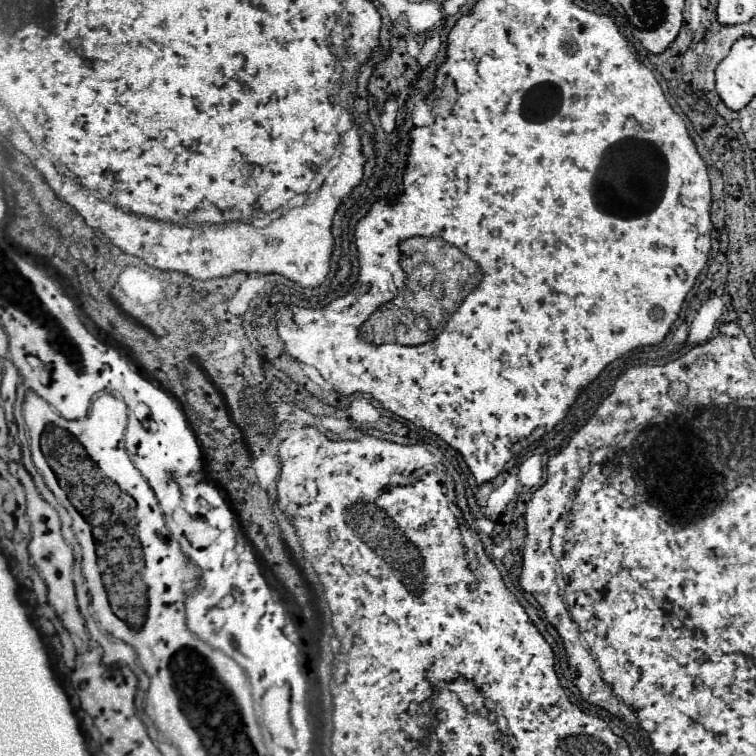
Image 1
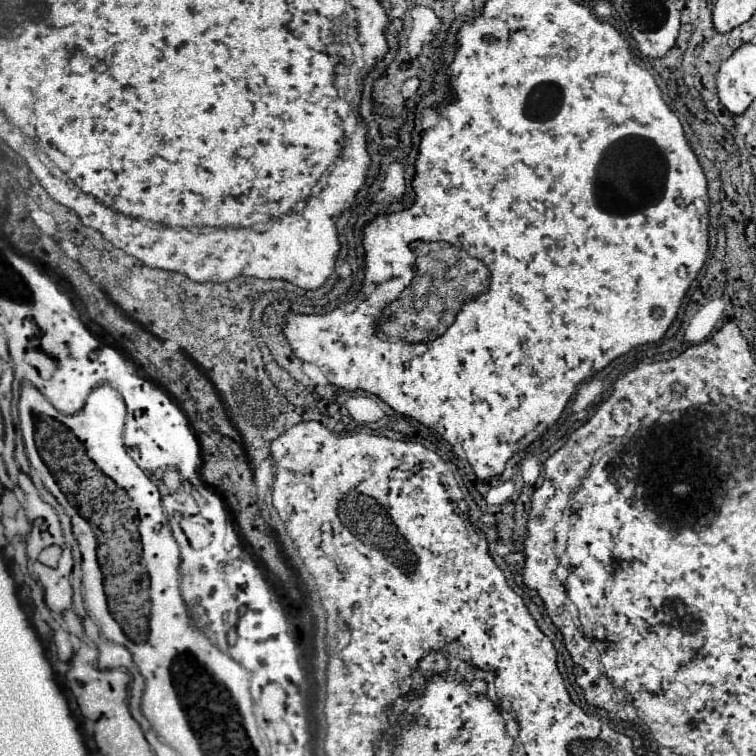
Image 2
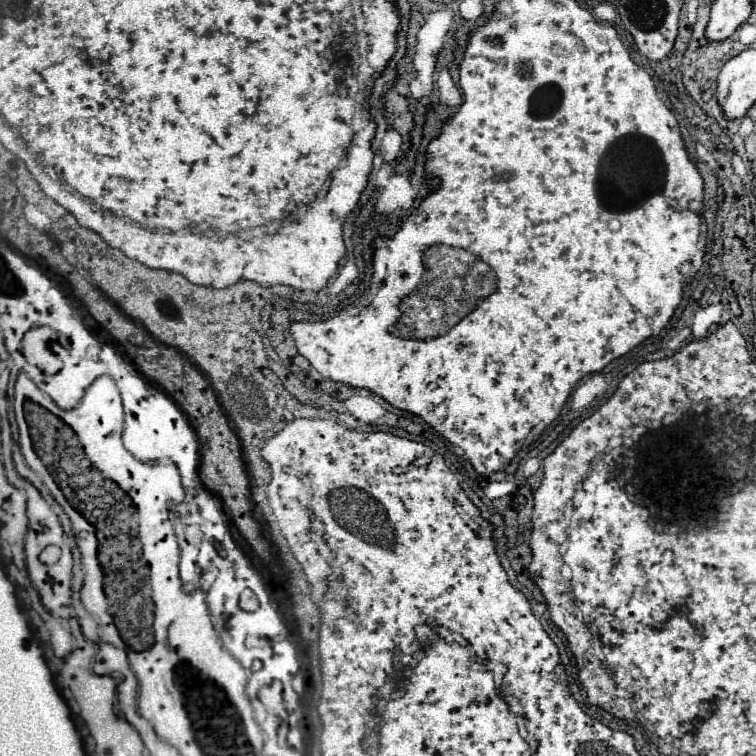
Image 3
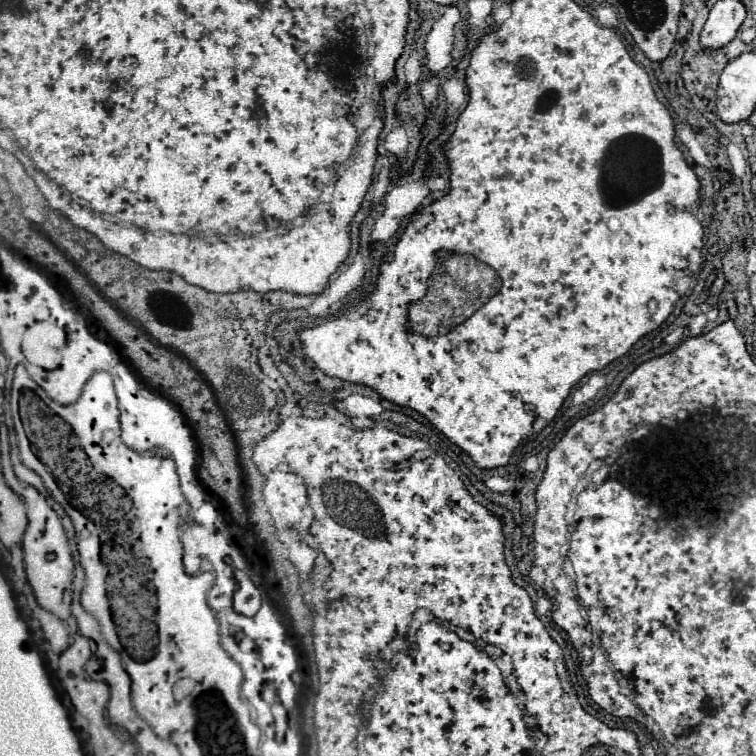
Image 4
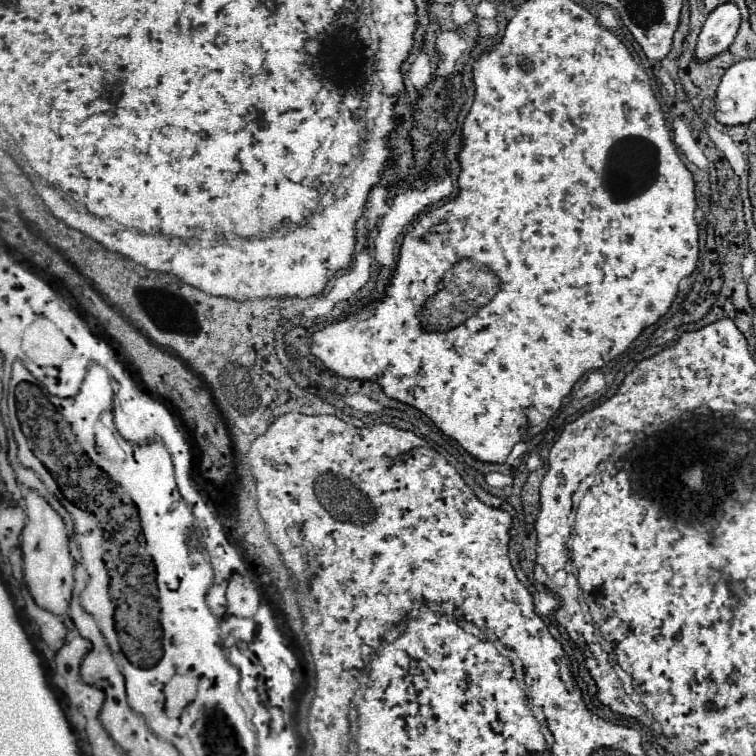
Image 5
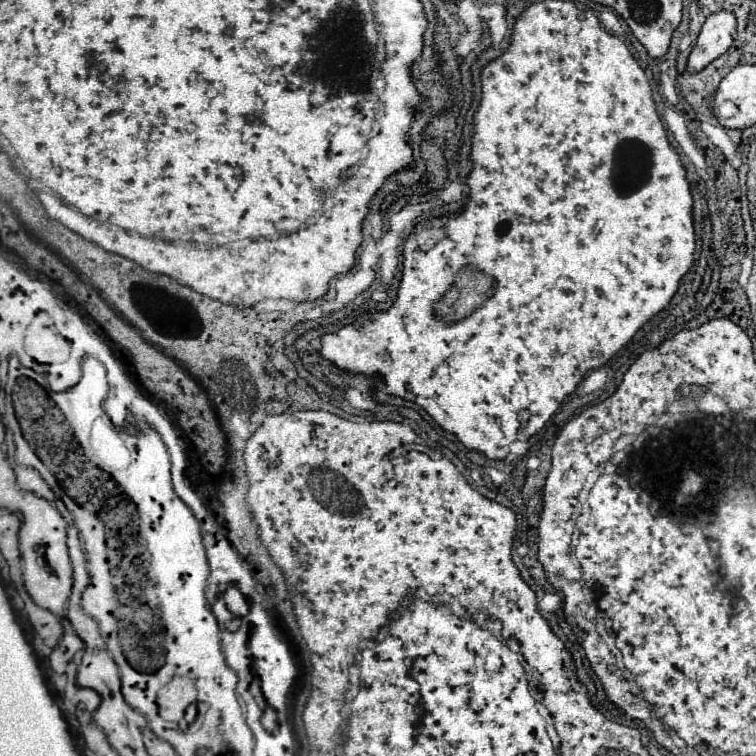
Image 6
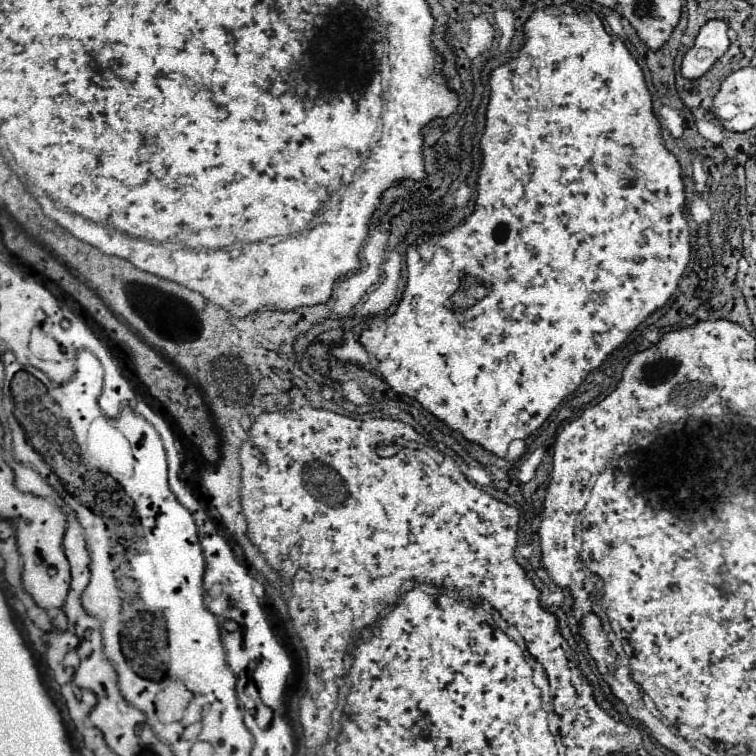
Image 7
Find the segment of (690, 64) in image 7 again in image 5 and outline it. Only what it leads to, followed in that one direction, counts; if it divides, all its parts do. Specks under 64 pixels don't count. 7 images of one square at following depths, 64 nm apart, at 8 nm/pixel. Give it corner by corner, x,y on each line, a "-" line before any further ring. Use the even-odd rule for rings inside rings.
734,4
718,6
714,12
710,12
710,16
702,26
694,58
698,62
706,62
728,50
738,28
740,28
740,10

